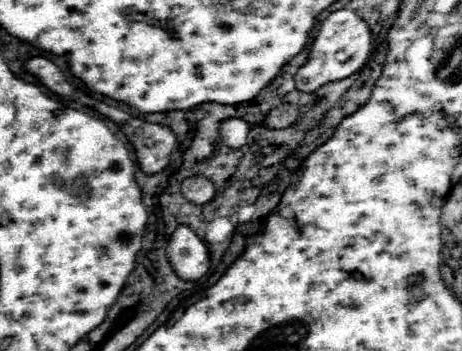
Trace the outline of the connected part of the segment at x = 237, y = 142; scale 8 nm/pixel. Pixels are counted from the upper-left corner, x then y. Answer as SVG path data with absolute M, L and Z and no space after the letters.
M227 118L219 124L219 134L223 142L231 148L241 148L247 142L249 134L249 124L241 118Z

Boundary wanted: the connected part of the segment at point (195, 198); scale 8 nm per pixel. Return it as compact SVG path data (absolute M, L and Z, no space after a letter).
M191 176L181 182L181 194L193 204L205 204L215 196L215 188L207 178Z

